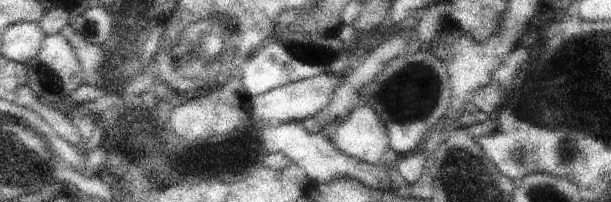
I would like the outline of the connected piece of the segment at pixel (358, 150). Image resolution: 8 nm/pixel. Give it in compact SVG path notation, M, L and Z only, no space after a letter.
M366 103L354 107L330 141L350 157L370 165L378 165L390 157L390 137L386 125Z

